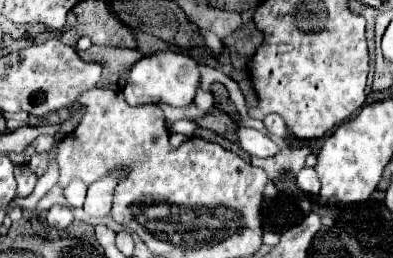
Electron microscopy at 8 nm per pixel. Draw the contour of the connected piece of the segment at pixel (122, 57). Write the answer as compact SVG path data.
M93 44L89 50L85 50L85 52L81 52L81 50L77 50L77 52L81 54L83 60L87 60L87 62L99 62L99 64L103 66L103 76L101 76L101 80L99 80L99 88L113 90L113 92L119 92L119 88L127 82L127 74L129 74L129 70L131 70L131 66L143 56L143 54L137 52L137 50L113 48L113 46L95 46L95 44Z

